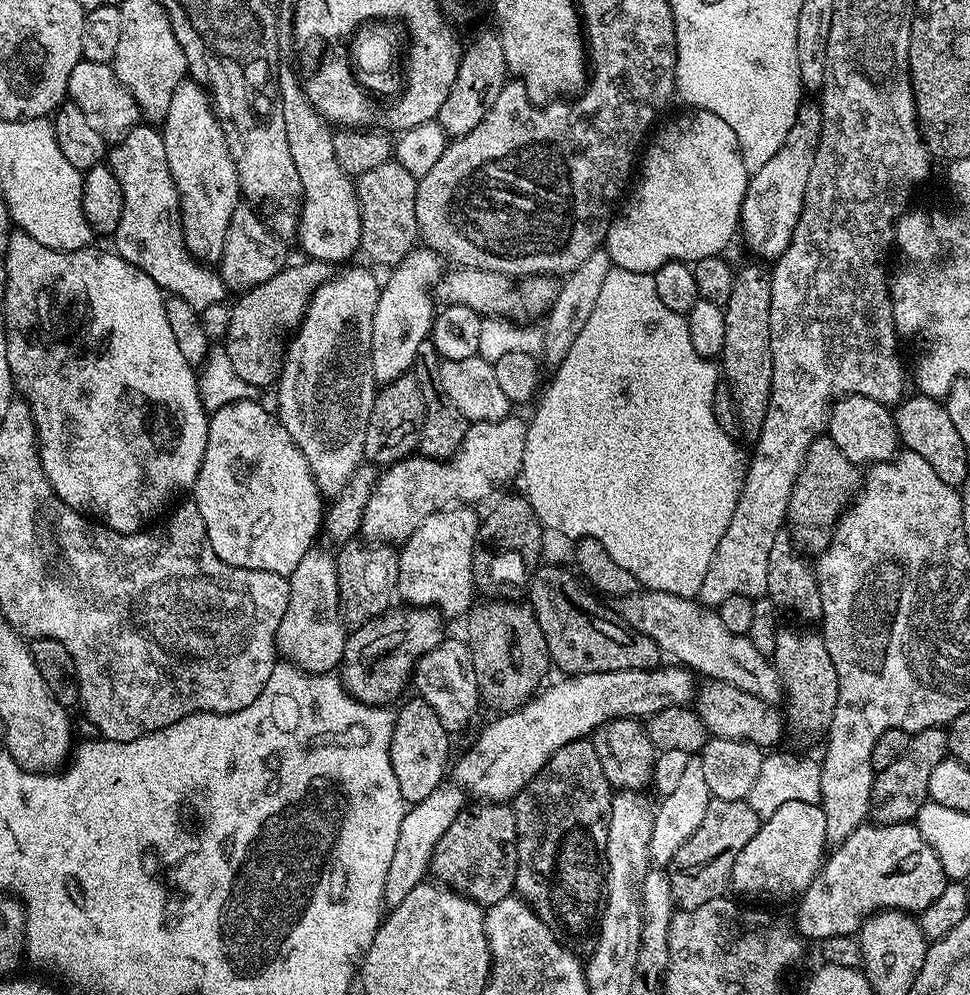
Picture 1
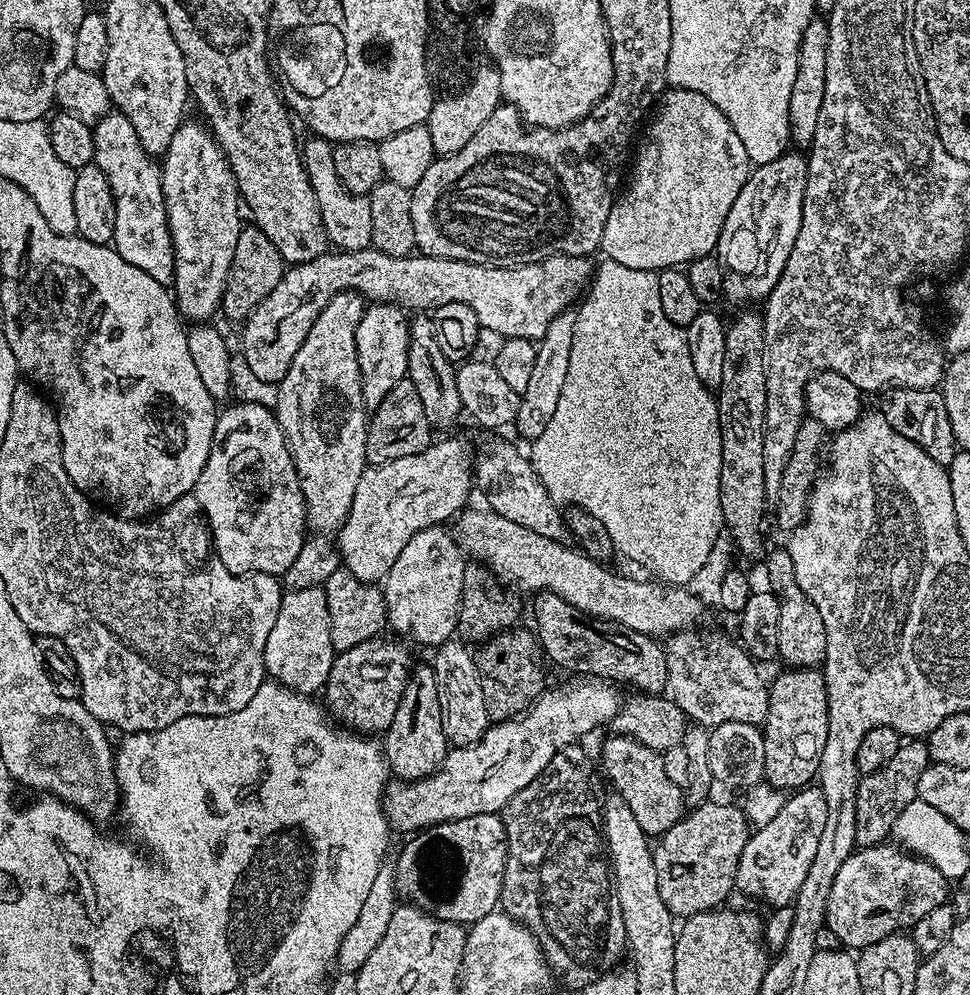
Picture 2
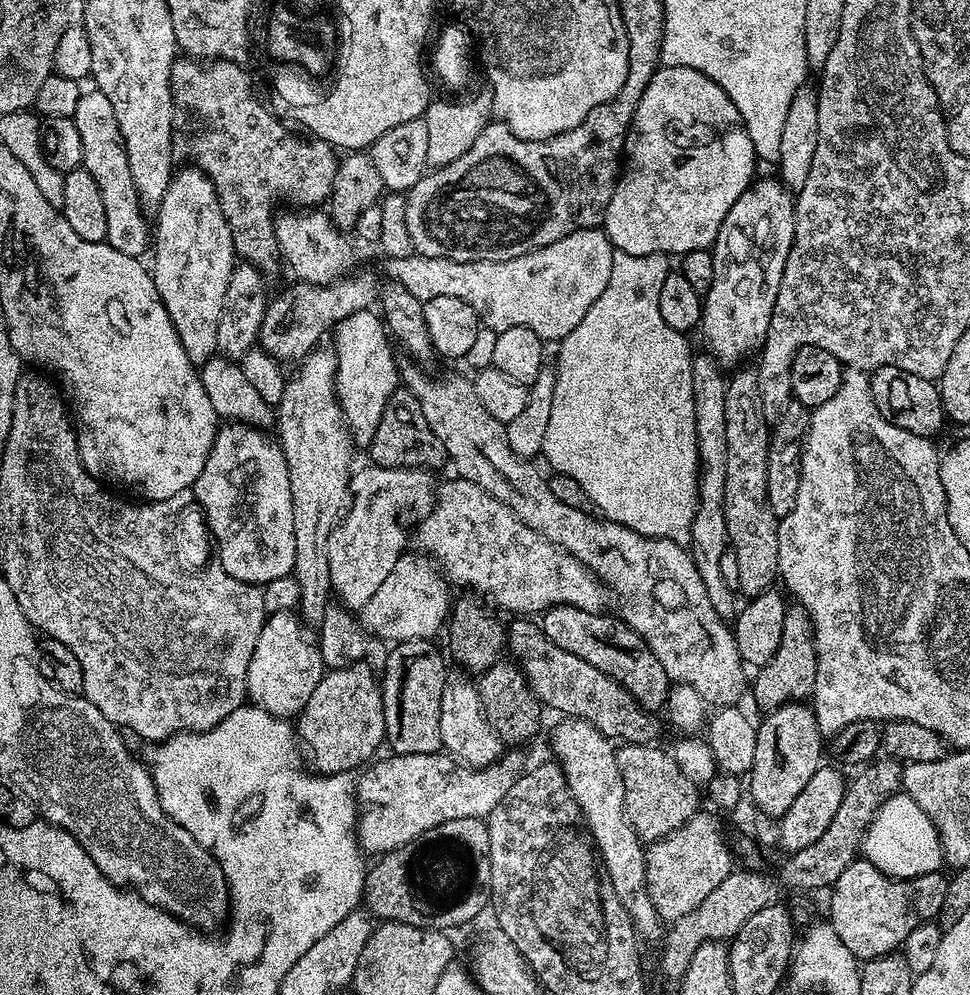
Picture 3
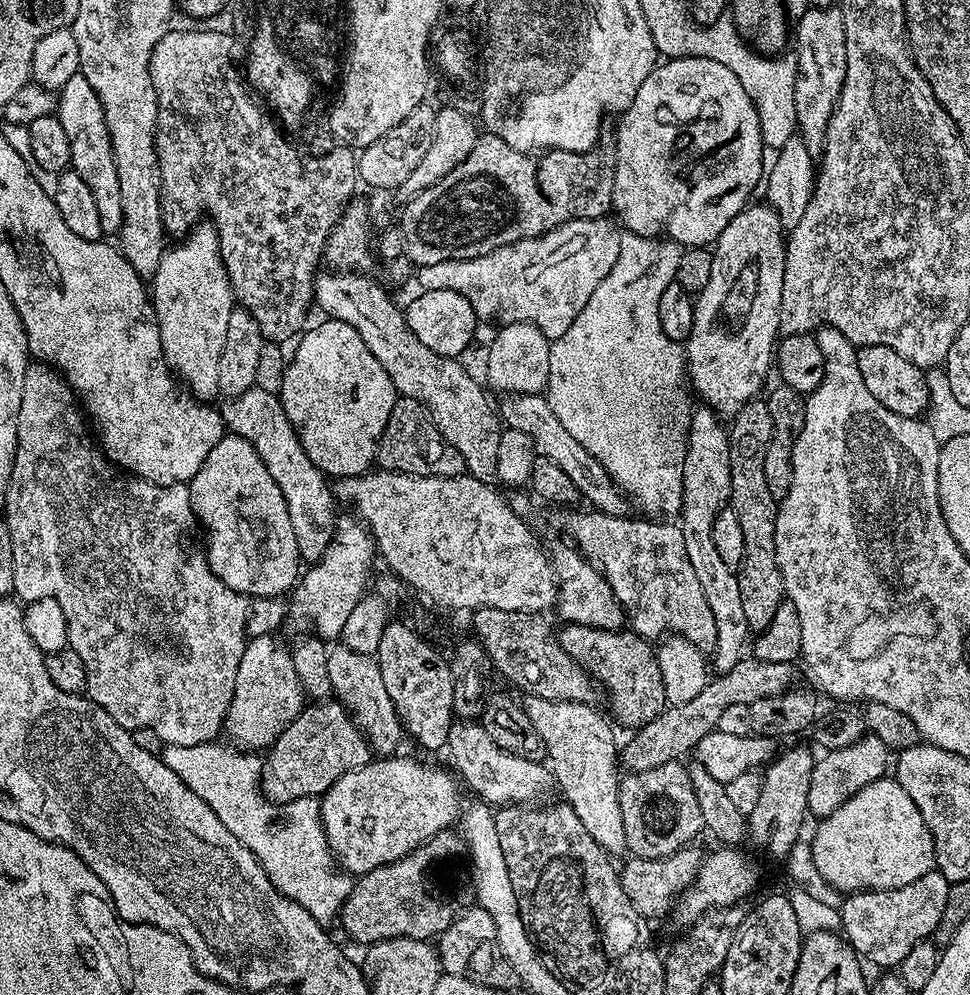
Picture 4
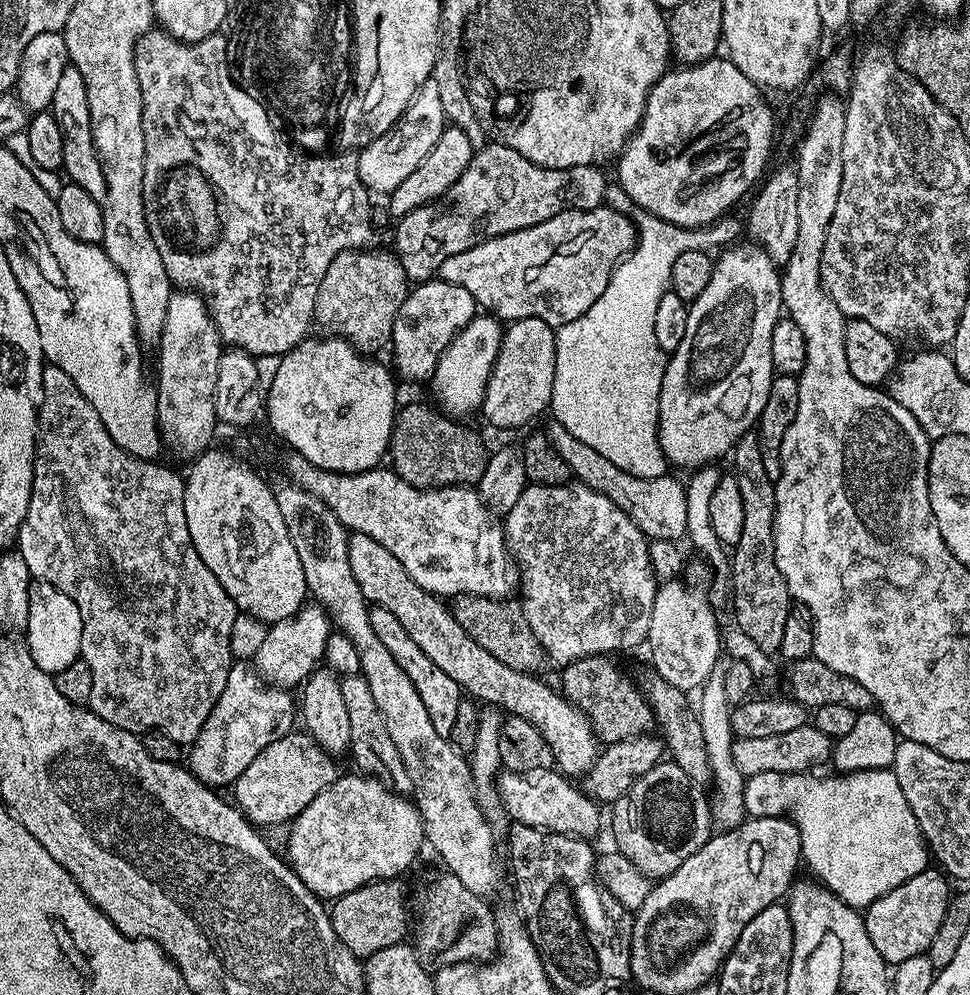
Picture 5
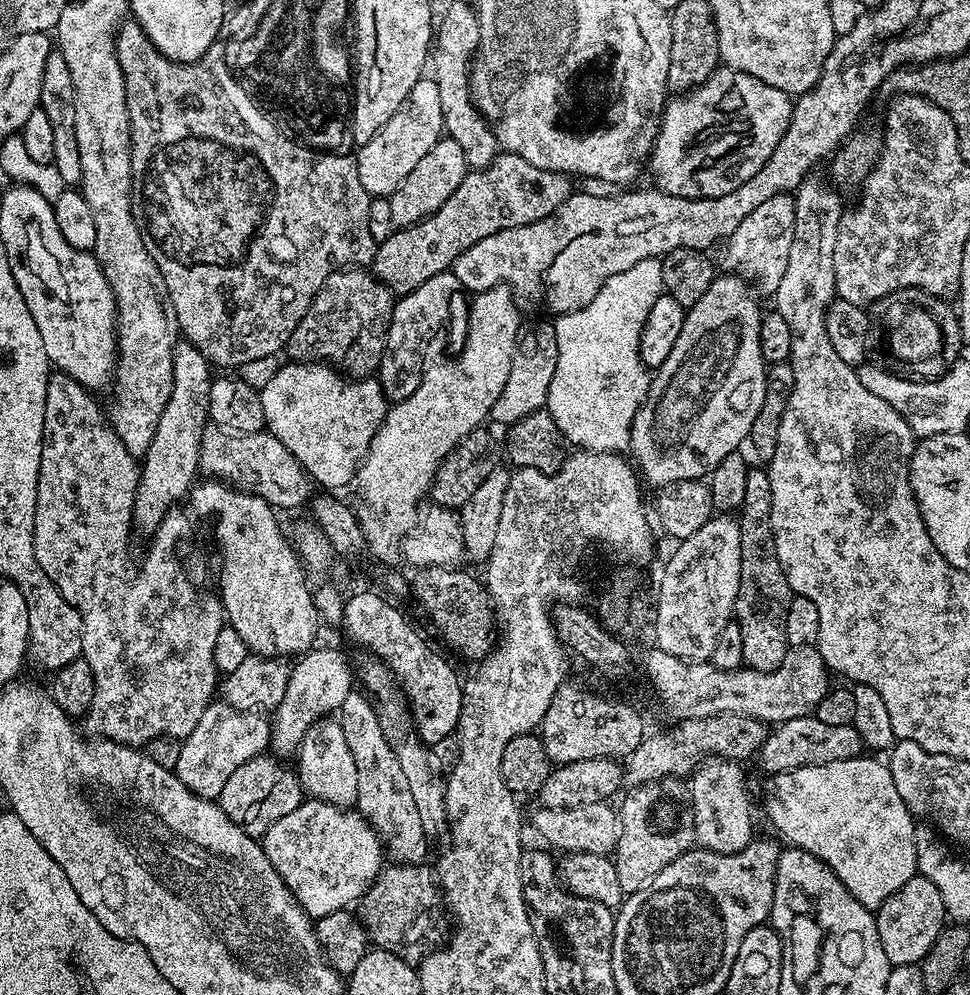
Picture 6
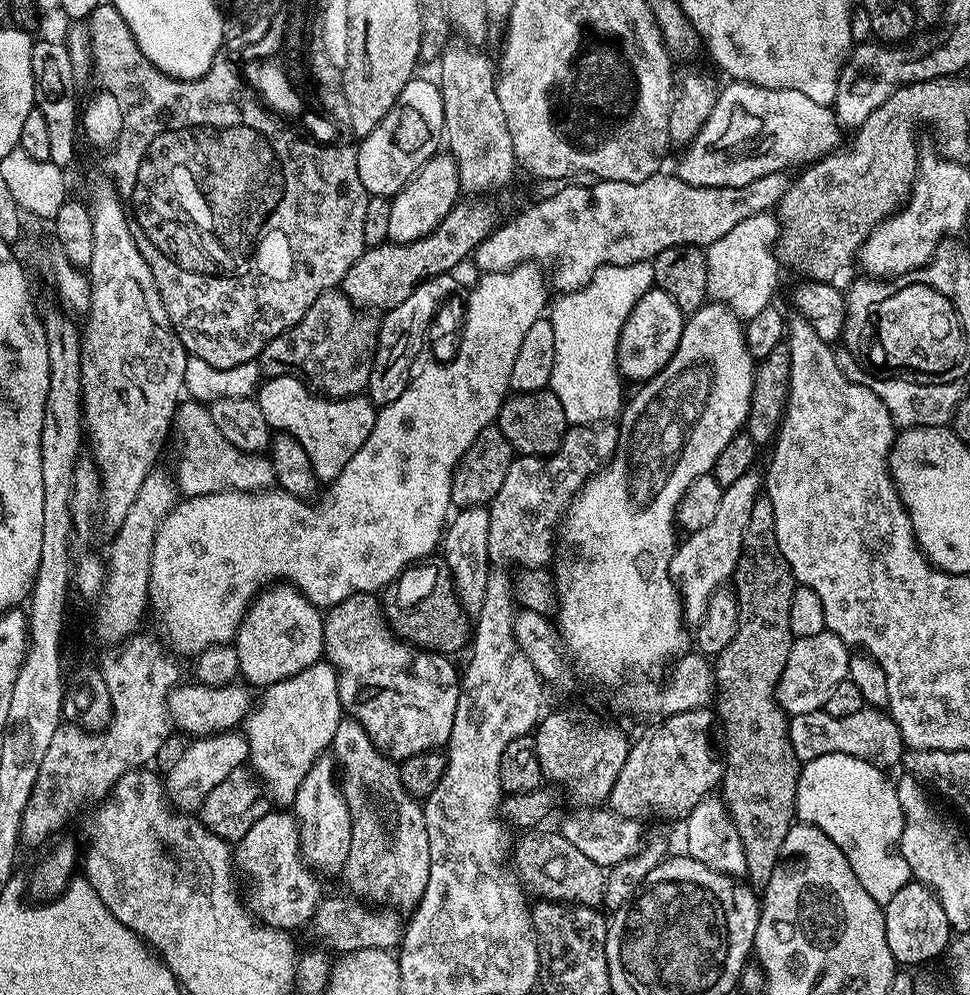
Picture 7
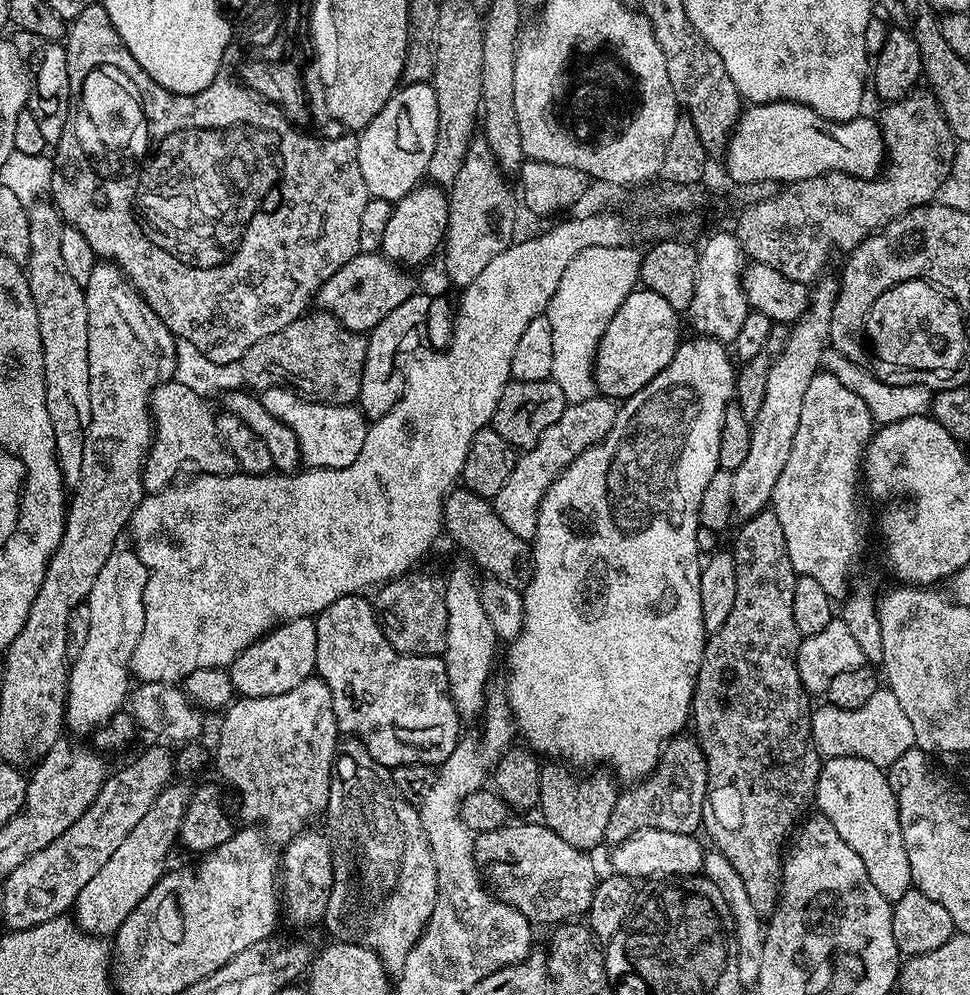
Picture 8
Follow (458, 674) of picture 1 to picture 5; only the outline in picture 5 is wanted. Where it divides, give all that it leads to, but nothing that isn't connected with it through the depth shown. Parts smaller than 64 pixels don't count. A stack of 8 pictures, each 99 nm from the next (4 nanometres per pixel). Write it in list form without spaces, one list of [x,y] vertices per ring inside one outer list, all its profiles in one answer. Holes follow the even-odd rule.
[[[556,770],[547,772],[509,772],[499,773],[496,790],[509,821],[540,828],[544,832],[557,832],[563,836],[592,838],[600,828],[601,805],[592,800],[579,787],[576,788],[569,777]]]

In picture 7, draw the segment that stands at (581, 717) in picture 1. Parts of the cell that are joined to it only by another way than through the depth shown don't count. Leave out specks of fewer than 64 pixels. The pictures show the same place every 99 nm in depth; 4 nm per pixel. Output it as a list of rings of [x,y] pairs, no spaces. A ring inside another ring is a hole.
[[[269,810],[235,845],[234,860],[239,871],[244,872],[252,879],[252,900],[251,907],[255,915],[272,928],[282,928],[285,930],[297,930],[309,923],[312,915],[316,912],[316,907],[320,905],[322,893],[320,893],[321,877],[313,869],[308,867],[304,856],[300,852],[300,826],[296,822],[295,815],[288,810]]]

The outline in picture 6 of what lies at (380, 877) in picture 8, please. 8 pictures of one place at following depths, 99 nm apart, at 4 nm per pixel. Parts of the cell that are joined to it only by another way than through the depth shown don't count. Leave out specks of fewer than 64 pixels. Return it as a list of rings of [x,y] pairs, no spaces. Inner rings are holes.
[[[353,690],[342,698],[342,706],[338,713],[342,726],[342,734],[346,734],[346,743],[350,745],[350,754],[354,754],[354,766],[358,770],[358,798],[355,811],[364,817],[365,822],[380,836],[387,855],[401,864],[419,864],[428,852],[429,833],[424,831],[422,818],[418,818],[418,806],[414,806],[414,797],[410,794],[410,786],[406,782],[406,774],[402,774],[402,766],[398,766],[398,758],[394,750],[390,750],[390,742],[386,734],[382,734],[382,722],[376,713],[376,706],[363,691]]]

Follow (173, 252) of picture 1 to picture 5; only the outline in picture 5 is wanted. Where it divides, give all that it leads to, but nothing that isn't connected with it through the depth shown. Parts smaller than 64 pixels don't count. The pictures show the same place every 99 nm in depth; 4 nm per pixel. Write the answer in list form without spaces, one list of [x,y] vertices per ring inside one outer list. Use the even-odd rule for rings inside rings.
[[[69,67],[62,70],[58,86],[54,90],[54,98],[50,109],[52,117],[62,130],[62,172],[71,183],[82,186],[90,198],[103,202],[106,198],[106,174],[102,174],[102,162],[94,146],[94,134],[90,122],[90,102],[86,102],[86,82],[82,82],[82,74]]]

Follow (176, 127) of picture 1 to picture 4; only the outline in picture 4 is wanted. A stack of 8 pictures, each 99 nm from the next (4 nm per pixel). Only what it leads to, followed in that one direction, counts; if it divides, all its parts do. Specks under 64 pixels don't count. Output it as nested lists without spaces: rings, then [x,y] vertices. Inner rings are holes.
[[[200,222],[196,227],[183,237],[179,242],[167,249],[164,257],[160,260],[160,265],[155,275],[150,278],[150,295],[152,298],[152,309],[156,311],[156,321],[158,322],[158,330],[162,338],[162,350],[164,351],[164,360],[168,367],[172,369],[172,375],[187,391],[190,393],[192,399],[199,402],[212,402],[212,399],[217,399],[220,396],[220,387],[218,386],[218,361],[222,359],[222,346],[226,346],[226,326],[230,326],[230,314],[234,307],[234,297],[232,295],[232,287],[228,281],[228,275],[224,269],[224,263],[220,257],[220,239],[216,233],[215,228],[211,223]]]

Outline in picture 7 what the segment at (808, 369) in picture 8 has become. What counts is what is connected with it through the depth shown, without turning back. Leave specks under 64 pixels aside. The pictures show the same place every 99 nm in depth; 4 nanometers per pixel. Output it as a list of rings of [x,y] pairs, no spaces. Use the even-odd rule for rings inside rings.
[[[751,470],[723,487],[724,493],[718,502],[715,517],[706,527],[697,532],[687,533],[677,543],[676,553],[670,564],[672,579],[680,591],[680,601],[684,603],[684,618],[689,625],[695,626],[706,614],[706,606],[716,592],[736,575],[738,558],[742,554],[742,534],[750,523],[750,510],[762,494],[762,476]]]

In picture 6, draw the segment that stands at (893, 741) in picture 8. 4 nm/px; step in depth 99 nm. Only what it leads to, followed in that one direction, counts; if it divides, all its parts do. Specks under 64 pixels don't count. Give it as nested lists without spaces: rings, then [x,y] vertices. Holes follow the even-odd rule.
[[[816,715],[803,716],[787,720],[785,724],[777,724],[771,729],[766,742],[758,753],[758,761],[768,774],[791,772],[802,766],[818,766],[826,762],[849,760],[865,751],[858,730],[851,724],[846,726],[830,726],[826,722],[818,722]]]

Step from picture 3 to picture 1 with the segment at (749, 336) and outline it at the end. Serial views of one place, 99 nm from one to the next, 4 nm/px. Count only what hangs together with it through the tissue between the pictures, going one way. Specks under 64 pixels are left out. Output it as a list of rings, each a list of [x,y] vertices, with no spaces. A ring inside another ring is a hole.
[[[805,99],[796,106],[796,116],[788,127],[782,146],[778,146],[778,154],[762,166],[762,170],[751,173],[748,189],[740,211],[739,231],[744,232],[744,240],[748,248],[761,261],[779,260],[788,248],[790,238],[794,234],[794,226],[798,226],[798,218],[802,214],[806,182],[810,182],[810,170],[814,166],[814,154],[818,154],[818,142],[822,134],[822,110],[815,99]]]

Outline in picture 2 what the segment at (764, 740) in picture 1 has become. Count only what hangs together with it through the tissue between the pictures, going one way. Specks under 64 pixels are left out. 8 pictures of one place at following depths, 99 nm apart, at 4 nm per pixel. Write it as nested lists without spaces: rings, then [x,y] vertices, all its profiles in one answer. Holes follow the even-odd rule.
[[[700,630],[673,632],[663,641],[670,698],[701,728],[711,730],[722,722],[763,725],[768,713],[768,684],[756,669],[757,661],[716,632],[696,631]]]

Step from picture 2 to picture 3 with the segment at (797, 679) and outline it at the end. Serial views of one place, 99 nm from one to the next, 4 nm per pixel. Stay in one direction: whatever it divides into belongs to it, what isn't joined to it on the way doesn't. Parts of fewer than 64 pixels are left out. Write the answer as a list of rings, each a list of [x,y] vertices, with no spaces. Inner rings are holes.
[[[807,703],[783,704],[763,719],[756,729],[754,763],[746,788],[752,791],[752,800],[761,813],[779,818],[794,806],[794,798],[802,794],[806,782],[810,782],[822,766],[820,759],[824,752],[826,756],[826,740],[820,735],[816,714]]]

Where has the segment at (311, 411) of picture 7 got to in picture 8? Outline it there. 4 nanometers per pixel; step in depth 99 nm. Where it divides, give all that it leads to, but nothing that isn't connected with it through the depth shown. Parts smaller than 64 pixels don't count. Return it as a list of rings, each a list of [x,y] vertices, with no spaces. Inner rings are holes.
[[[287,386],[268,388],[259,393],[262,406],[274,414],[290,430],[294,430],[294,438],[298,438],[300,459],[308,468],[345,468],[358,458],[358,450],[362,450],[362,442],[366,442],[369,421],[359,407],[346,404],[315,404],[305,400],[299,392],[293,392]]]

